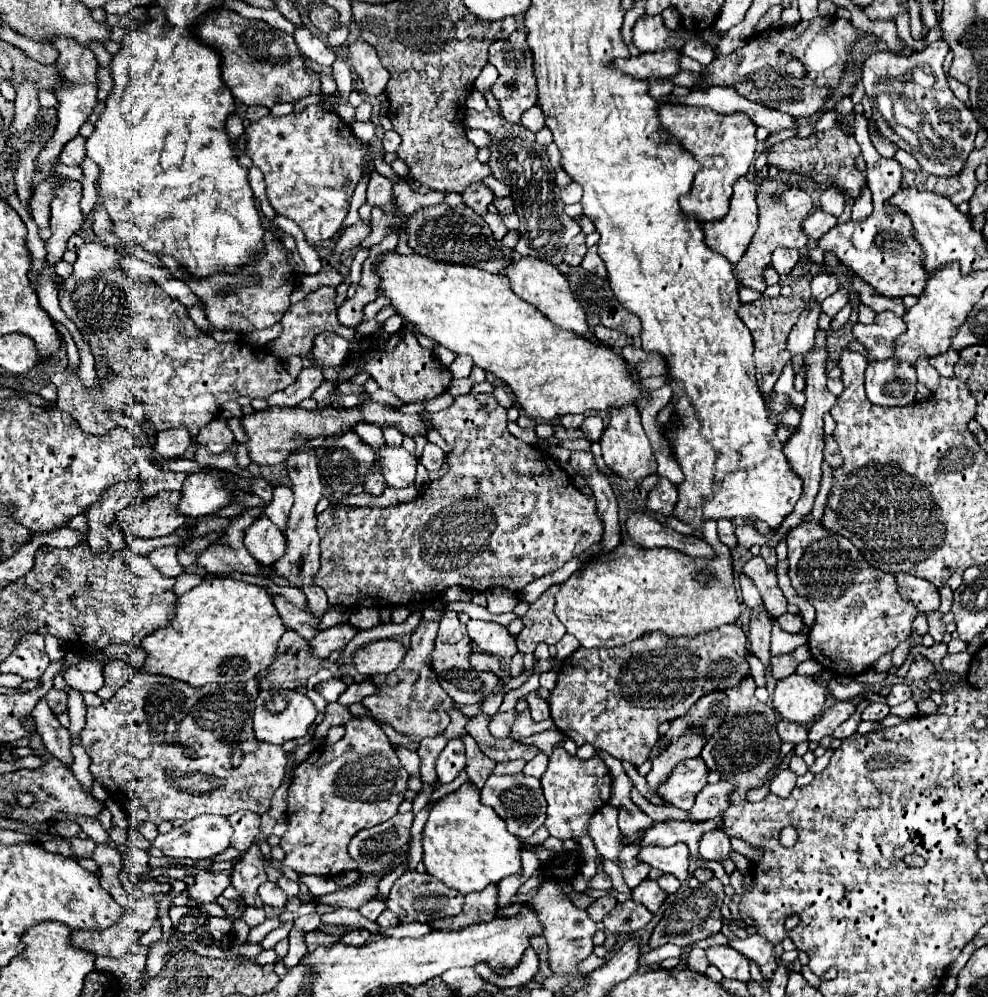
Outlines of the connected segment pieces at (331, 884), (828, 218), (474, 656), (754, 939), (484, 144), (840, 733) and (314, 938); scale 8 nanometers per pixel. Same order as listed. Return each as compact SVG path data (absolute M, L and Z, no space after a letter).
M301 876L301 880L307 884L307 888L313 896L325 896L325 894L343 890L335 880L327 880L327 878L319 878L319 876Z
M815 210L815 212L811 212L811 216L807 216L807 220L803 220L803 232L809 238L819 240L835 224L837 224L837 220L831 214L825 214L821 210Z
M471 652L469 662L475 670L491 670L499 672L499 658L497 656L487 656L485 652Z
M749 934L747 938L729 938L729 946L745 954L747 958L755 960L765 976L765 980L771 978L771 972L777 968L775 956L773 956L773 944L759 936L759 934Z
M467 128L465 134L467 134L467 138L469 138L477 148L489 148L489 144L491 144L491 136L487 136L483 130L471 130L471 128Z
M861 700L859 704L857 704L857 710L855 710L855 714L851 714L851 718L847 718L835 732L833 732L833 738L847 738L847 736L851 736L853 732L857 732L857 726L859 726L859 722L861 722L861 714L863 714L863 708L867 708L867 704L869 704L869 700Z
M309 932L305 936L305 942L307 942L307 950L315 950L317 946L331 946L333 942L337 942L339 938L337 936L331 936L331 934L323 934L323 932Z

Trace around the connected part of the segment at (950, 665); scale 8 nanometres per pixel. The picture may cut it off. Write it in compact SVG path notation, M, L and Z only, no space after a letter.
M959 652L959 654L947 654L941 664L943 664L945 670L951 670L951 672L959 674L965 680L969 662L971 662L971 654L969 652Z

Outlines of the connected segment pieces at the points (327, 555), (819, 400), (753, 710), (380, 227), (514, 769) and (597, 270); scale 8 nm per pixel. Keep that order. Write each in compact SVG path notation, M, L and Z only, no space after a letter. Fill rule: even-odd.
M491 394L457 396L455 402L449 408L433 414L433 424L439 430L439 434L443 436L443 440L451 446L451 452L447 454L449 470L445 472L443 478L433 480L411 502L403 502L403 504L389 506L389 508L363 508L363 506L337 506L337 504L331 504L327 510L323 510L317 516L317 532L321 536L321 568L319 568L317 576L315 576L315 584L321 586L327 592L329 606L341 604L342 607L351 607L352 609L357 608L357 606L377 606L379 608L379 600L385 606L397 606L397 604L405 606L405 604L411 604L411 600L421 602L423 598L439 596L449 586L463 586L467 590L479 590L479 592L503 586L503 588L509 588L513 592L521 592L533 580L555 572L565 562L569 562L571 558L583 554L585 550L589 550L593 544L597 544L601 540L603 524L601 524L601 520L599 520L599 516L595 512L595 500L583 494L573 484L571 476L567 476L567 472L563 472L563 468L553 458L549 458L543 452L537 454L537 448L533 448L531 444L521 442L519 438L515 438L507 430L507 412L505 412L505 408L501 404L495 402L495 398ZM535 456L543 464L543 470L539 474L533 474L533 458Z
M817 328L815 332L815 344L811 350L807 350L807 354L803 356L803 366L805 366L805 406L803 406L803 416L801 416L801 424L795 428L795 432L791 434L791 438L783 444L783 454L791 466L791 470L795 470L801 480L803 480L803 496L799 498L795 512L791 512L791 516L787 516L787 520L783 520L783 524L779 526L779 530L773 534L773 538L761 540L761 546L769 546L775 548L793 528L797 528L801 522L805 522L805 516L811 512L817 492L819 492L819 484L821 484L821 464L823 464L823 414L829 412L835 406L835 396L827 390L827 376L825 376L825 362L827 362L827 346L825 346L825 330Z
M753 678L743 680L739 686L729 688L729 712L725 724L713 734L713 738L703 746L701 758L705 760L711 772L717 772L721 780L731 780L735 792L731 792L729 804L747 804L747 792L759 788L765 782L765 776L781 764L781 738L777 734L777 716L773 708L755 698Z
M373 208L373 214L371 214L371 234L365 238L363 248L371 248L371 246L379 244L381 238L387 234L389 226L399 228L401 220L403 220L403 218L401 218L399 210L397 210L393 216L389 216L389 214L383 214L379 208Z
M511 760L507 764L497 764L493 774L499 774L499 776L501 774L519 774L523 770L523 766L525 766L525 760Z
M591 246L591 248L587 250L587 254L585 254L581 266L583 266L585 270L593 272L593 274L599 274L599 276L605 276L605 274L607 274L605 264L603 264L603 260L601 260L599 254L597 254L597 246Z

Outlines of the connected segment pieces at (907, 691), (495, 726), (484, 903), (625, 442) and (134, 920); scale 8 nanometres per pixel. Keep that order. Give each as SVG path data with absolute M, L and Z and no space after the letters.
M893 684L891 692L889 692L889 696L887 696L887 704L889 704L889 706L897 706L897 704L909 700L911 696L913 696L911 686L907 686L907 684Z
M515 710L493 714L491 720L489 720L489 732L491 732L495 738L507 738L509 732L511 732L513 720L515 720Z
M489 884L483 892L471 892L465 896L465 906L459 912L459 916L447 916L445 920L433 920L429 922L429 926L433 930L457 930L457 928L465 928L479 920L495 918L497 898L499 898L499 886Z
M629 404L623 408L611 408L609 410L609 424L599 440L601 450L603 450L603 460L605 464L619 476L623 478L633 478L633 480L641 480L649 474L655 472L657 462L655 456L651 452L651 444L649 438L641 426L641 418L639 418L639 410L637 404Z
M173 890L165 894L155 896L143 896L137 898L135 908L125 910L119 918L119 924L113 924L111 928L103 928L103 932L91 932L91 930L75 930L73 932L73 944L79 948L85 948L89 952L95 952L99 956L121 956L131 950L131 946L153 926L159 912L159 902L165 896L171 896Z

